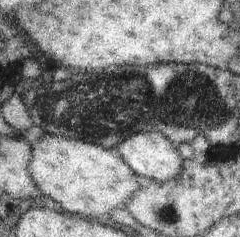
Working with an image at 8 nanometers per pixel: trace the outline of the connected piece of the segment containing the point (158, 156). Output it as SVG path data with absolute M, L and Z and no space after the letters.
M158 131L130 135L114 150L140 179L160 182L175 179L186 162L171 140Z

